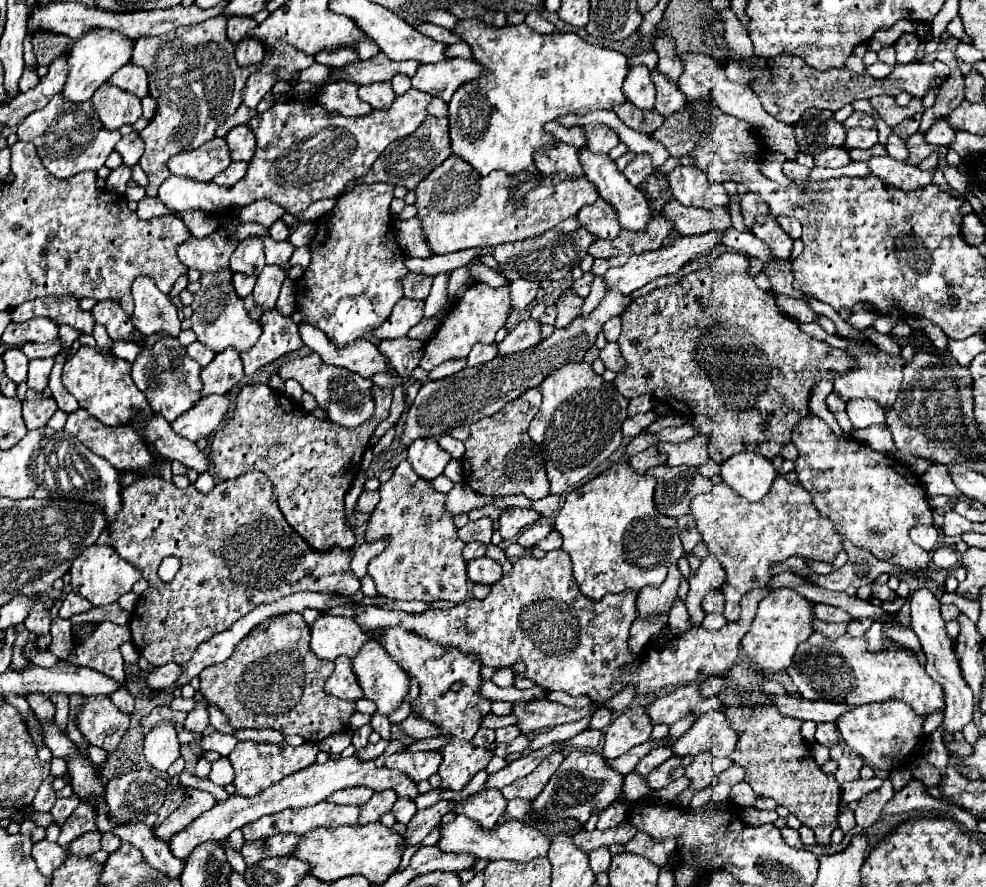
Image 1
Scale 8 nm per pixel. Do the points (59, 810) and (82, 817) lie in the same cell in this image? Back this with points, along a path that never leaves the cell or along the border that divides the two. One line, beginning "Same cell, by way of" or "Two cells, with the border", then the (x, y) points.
Two cells, with the border (61, 826), (76, 810), (76, 807), (80, 804), (80, 798)

